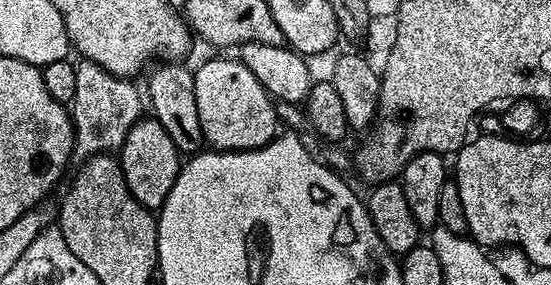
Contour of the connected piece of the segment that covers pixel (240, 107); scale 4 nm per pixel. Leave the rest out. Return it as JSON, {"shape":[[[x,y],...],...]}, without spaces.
{"shape":[[[210,59],[199,67],[193,68],[194,88],[196,89],[196,113],[200,113],[200,129],[203,140],[211,148],[219,151],[254,151],[257,147],[263,147],[265,143],[271,143],[279,134],[278,115],[274,112],[275,100],[267,95],[264,85],[256,81],[256,73],[248,69],[241,59]]]}

